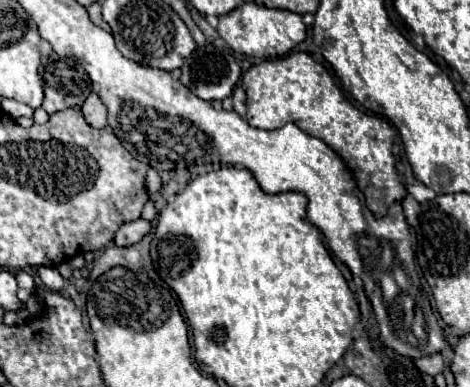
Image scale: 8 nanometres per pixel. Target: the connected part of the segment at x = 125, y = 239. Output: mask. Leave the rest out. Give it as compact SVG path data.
M139 218L139 220L123 224L119 228L119 232L115 234L113 242L115 242L115 246L131 246L131 244L137 244L149 230L151 230L151 222Z

